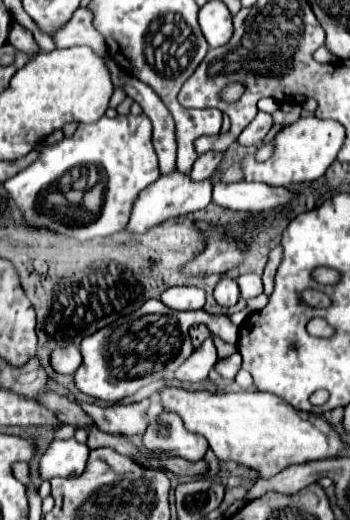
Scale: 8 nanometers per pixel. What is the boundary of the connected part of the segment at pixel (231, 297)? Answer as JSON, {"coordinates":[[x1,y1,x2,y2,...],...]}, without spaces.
{"coordinates":[[223,276,223,278,217,282,213,296,215,296,217,304,223,306,223,308,235,306,237,300,239,300,239,288,237,288,237,282,231,280,231,278,227,278,227,276]]}

